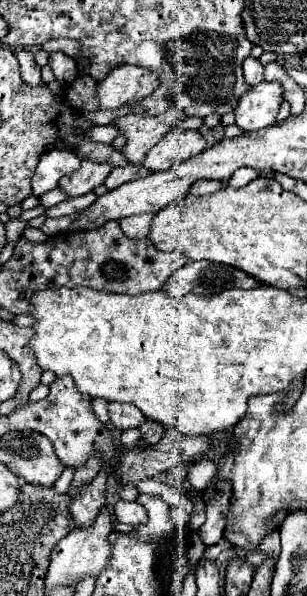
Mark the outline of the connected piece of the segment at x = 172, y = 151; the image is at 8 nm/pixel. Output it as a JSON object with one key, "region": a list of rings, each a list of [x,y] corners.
{"region":[[[178,131],[166,133],[146,155],[144,167],[150,171],[166,171],[180,161],[186,161],[206,149],[206,139],[198,131]]]}

